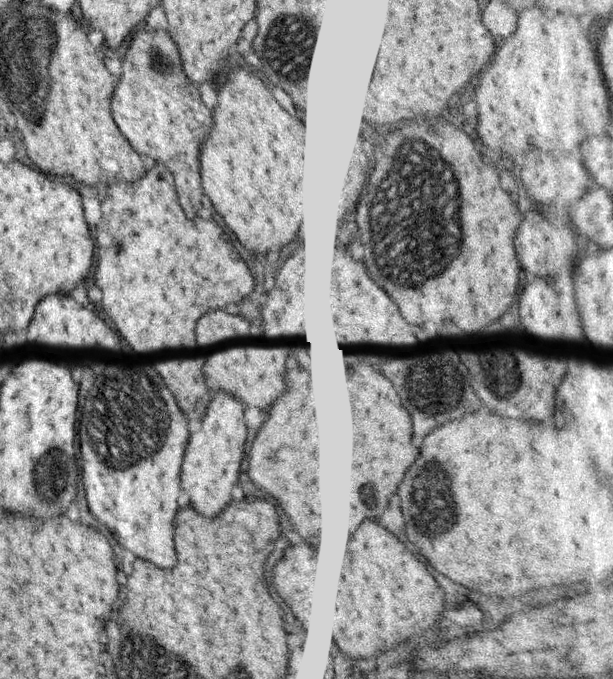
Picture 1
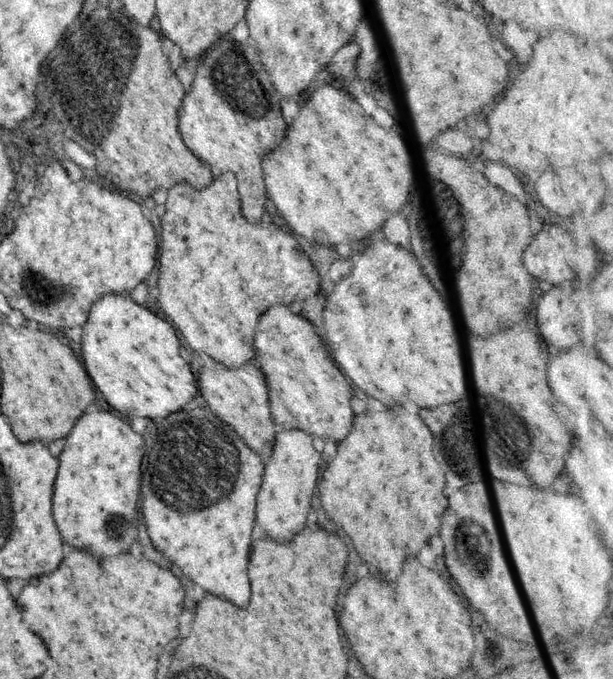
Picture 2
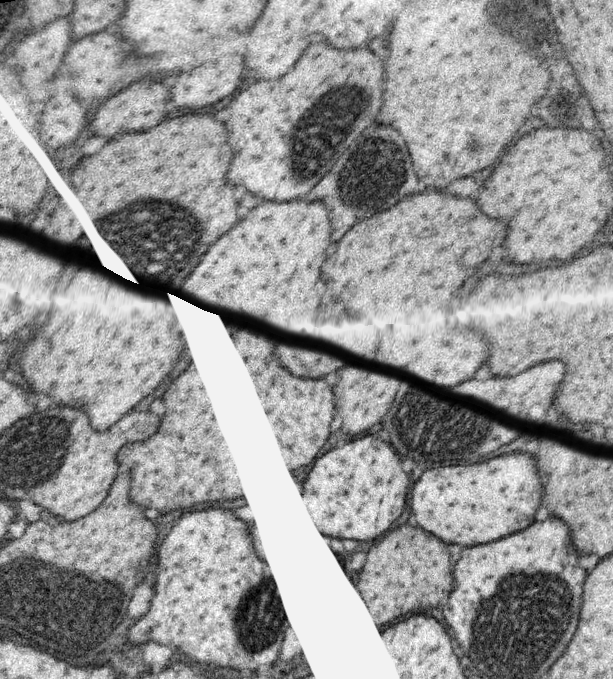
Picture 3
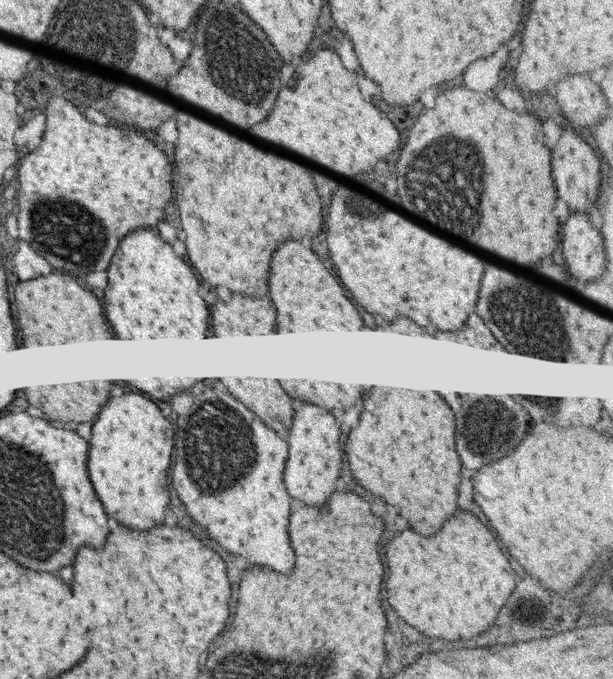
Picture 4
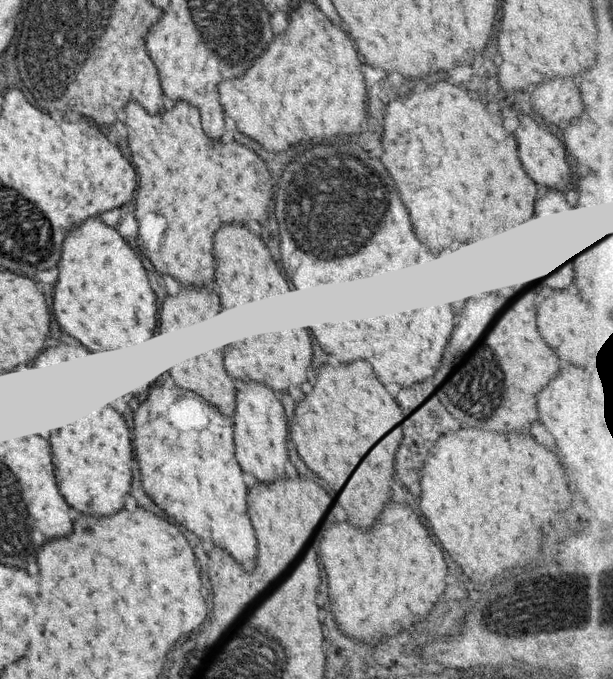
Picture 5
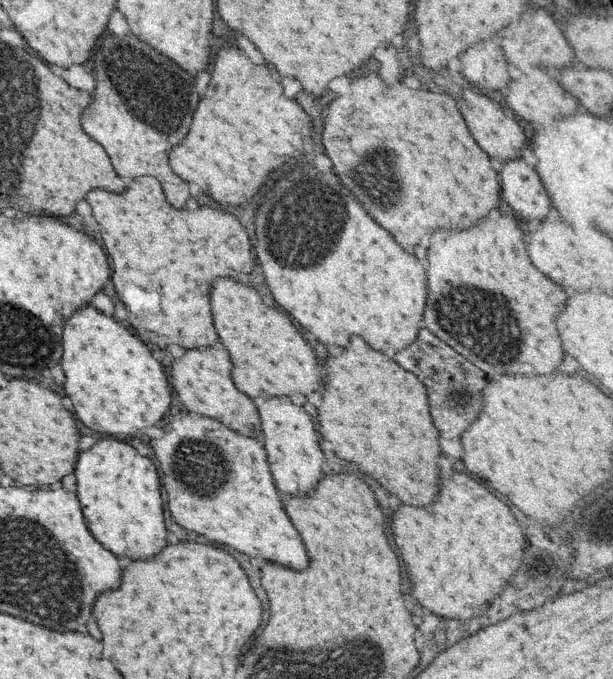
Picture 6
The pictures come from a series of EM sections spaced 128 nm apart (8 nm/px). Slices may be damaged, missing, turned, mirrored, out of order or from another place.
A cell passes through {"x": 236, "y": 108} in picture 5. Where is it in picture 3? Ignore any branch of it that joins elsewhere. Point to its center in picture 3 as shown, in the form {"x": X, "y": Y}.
{"x": 111, "y": 345}

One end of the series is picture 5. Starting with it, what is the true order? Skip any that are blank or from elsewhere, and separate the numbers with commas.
5, 6, 4, 3, 2, 1

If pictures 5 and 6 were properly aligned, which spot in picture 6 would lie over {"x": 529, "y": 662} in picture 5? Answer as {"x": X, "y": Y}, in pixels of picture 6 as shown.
{"x": 612, "y": 575}

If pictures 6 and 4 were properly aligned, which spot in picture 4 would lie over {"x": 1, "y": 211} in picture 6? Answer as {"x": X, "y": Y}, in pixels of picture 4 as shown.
{"x": 82, "y": 103}

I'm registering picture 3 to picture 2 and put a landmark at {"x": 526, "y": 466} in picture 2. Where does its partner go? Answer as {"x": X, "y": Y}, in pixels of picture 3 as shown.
{"x": 378, "y": 74}

